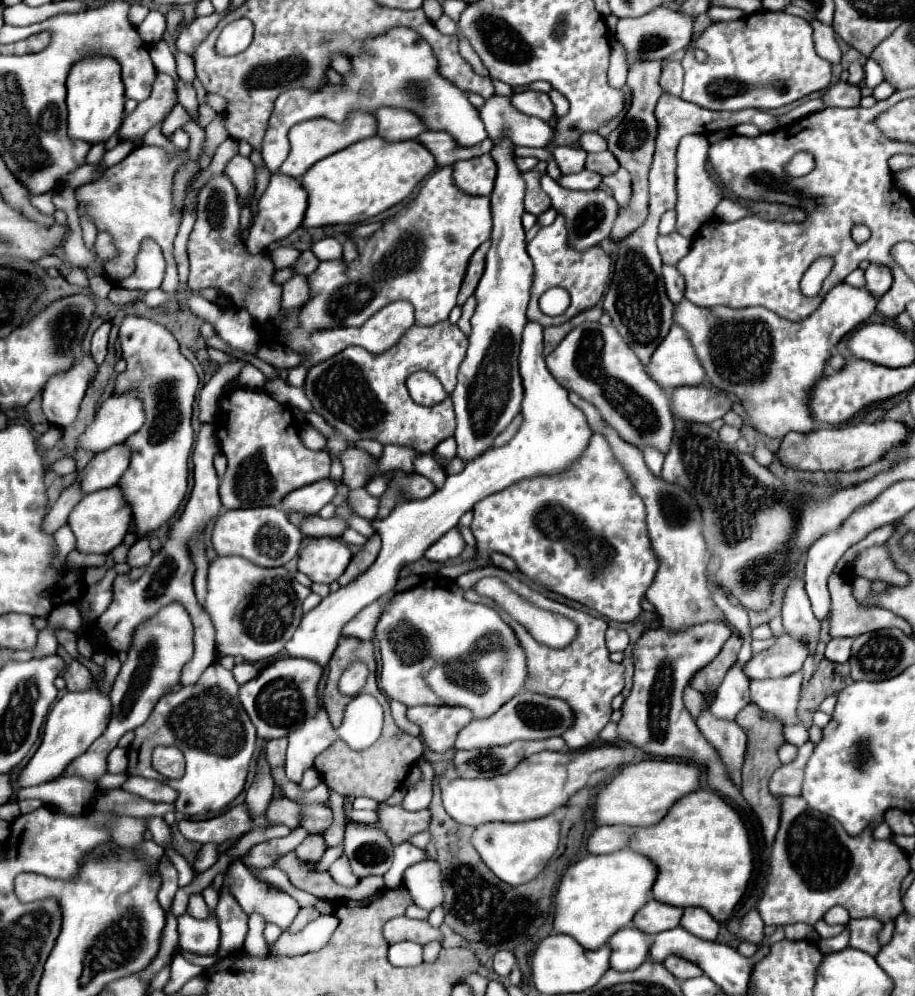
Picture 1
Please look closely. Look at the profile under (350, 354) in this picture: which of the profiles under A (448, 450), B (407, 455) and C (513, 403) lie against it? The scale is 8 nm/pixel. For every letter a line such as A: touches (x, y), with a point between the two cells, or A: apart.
A: touches (442, 440)
B: touches (404, 446)
C: touches (455, 387)

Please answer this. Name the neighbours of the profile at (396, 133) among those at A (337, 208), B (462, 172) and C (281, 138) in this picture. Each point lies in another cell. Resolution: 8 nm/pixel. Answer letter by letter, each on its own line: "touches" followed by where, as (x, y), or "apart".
A: touches (395, 141)
B: apart
C: touches (407, 110)

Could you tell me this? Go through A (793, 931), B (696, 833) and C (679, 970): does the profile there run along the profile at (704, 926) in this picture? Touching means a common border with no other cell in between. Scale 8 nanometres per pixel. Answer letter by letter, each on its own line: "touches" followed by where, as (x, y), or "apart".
A: apart
B: touches (706, 911)
C: apart

